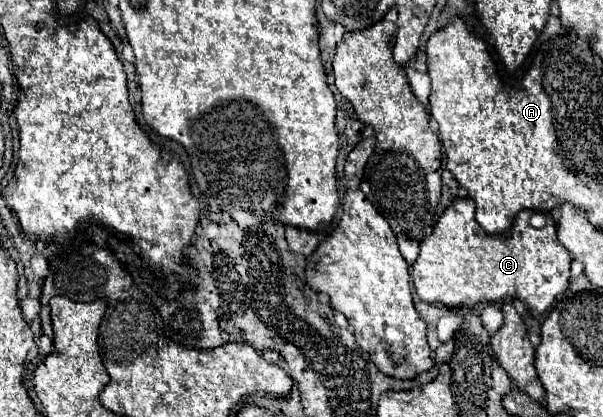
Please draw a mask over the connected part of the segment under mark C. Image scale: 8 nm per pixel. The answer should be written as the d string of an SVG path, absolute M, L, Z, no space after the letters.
M456 200L444 210L432 236L420 244L420 256L412 266L416 294L422 302L448 308L474 308L486 302L518 298L538 318L566 292L572 256L556 238L550 212L520 212L510 234L490 236L474 218L474 202Z

